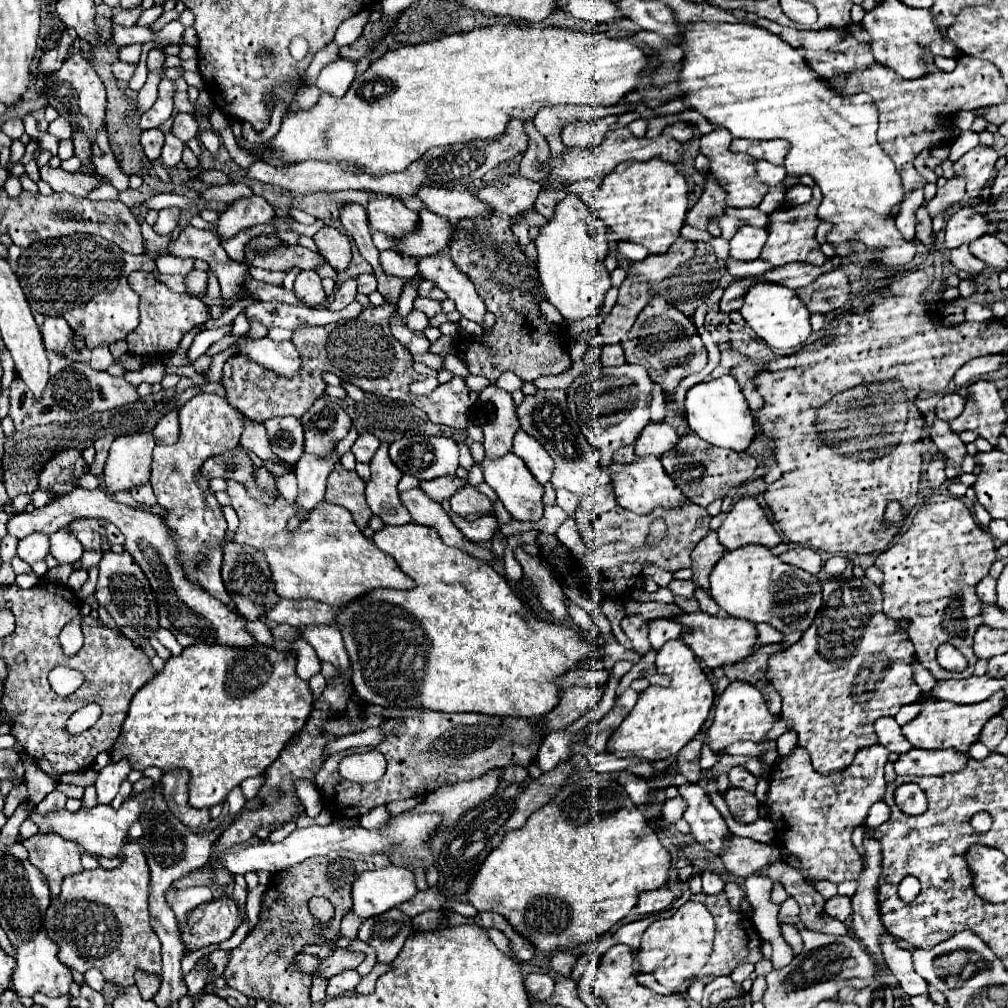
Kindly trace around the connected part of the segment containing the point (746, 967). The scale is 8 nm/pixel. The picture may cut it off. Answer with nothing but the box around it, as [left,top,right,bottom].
[730,964,754,984]

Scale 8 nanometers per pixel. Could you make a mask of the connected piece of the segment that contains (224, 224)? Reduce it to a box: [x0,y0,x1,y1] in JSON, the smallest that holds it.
[218,196,276,238]

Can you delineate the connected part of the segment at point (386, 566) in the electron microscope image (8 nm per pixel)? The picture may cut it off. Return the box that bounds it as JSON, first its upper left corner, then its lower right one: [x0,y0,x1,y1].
[226,468,414,608]

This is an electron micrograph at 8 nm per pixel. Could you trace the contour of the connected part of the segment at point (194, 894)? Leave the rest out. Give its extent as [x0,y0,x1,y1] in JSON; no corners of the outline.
[168,886,214,922]

